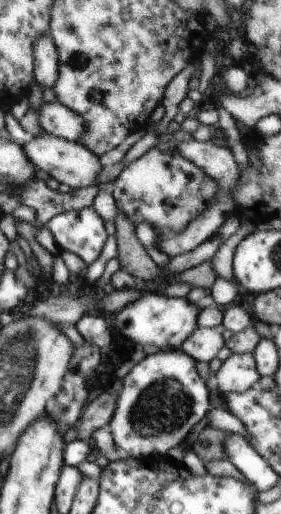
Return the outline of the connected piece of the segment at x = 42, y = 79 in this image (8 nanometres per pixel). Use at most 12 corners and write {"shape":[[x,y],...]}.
{"shape":[[49,35],[34,42],[34,75],[42,90],[58,80],[58,50]]}

